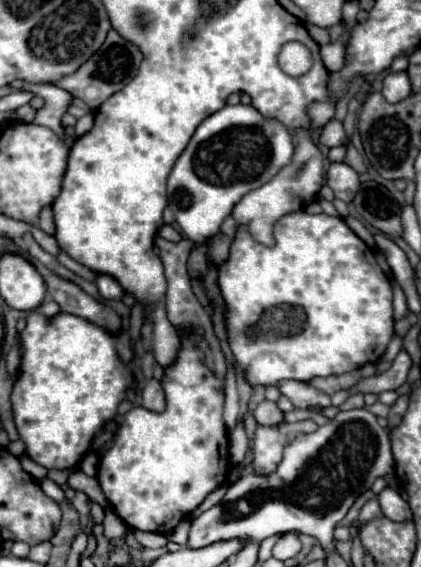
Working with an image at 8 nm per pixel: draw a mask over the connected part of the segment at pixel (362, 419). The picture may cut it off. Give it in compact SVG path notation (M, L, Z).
M367 408L339 412L331 424L313 434L297 434L285 448L275 474L249 474L227 488L225 500L191 520L187 548L203 548L219 540L245 538L261 542L273 534L303 532L315 536L325 550L333 548L333 530L359 494L375 478L393 472L391 442Z

